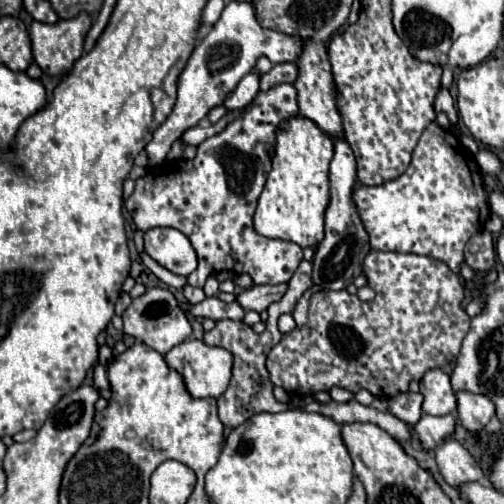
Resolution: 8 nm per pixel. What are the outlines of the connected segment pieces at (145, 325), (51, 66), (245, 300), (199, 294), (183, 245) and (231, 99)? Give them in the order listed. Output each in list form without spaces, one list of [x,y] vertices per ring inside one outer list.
[[[158,286],[148,288],[142,296],[134,298],[132,304],[126,308],[126,312],[122,314],[122,320],[124,320],[126,334],[134,336],[136,340],[144,342],[146,346],[150,346],[152,350],[156,350],[160,354],[166,354],[170,348],[184,342],[192,334],[192,326],[186,318],[186,312],[180,308],[174,294],[170,290],[158,288]]]
[[[80,12],[70,20],[58,20],[56,24],[40,24],[34,20],[30,26],[30,38],[36,64],[50,76],[66,74],[72,68],[72,64],[82,56],[84,36],[90,30],[90,26],[92,26],[92,16],[88,12]]]
[[[276,284],[276,286],[252,286],[248,290],[242,290],[236,296],[236,302],[248,312],[248,310],[256,310],[262,312],[266,310],[272,302],[280,300],[280,296],[286,292],[286,284]]]
[[[186,284],[186,286],[182,288],[182,292],[184,292],[184,296],[186,296],[186,300],[188,300],[190,304],[198,304],[198,302],[202,302],[202,300],[206,298],[202,288],[194,288],[194,286],[190,286],[190,284]]]
[[[150,228],[144,234],[144,250],[162,268],[178,276],[188,276],[198,264],[190,240],[176,228]]]
[[[250,72],[248,76],[244,76],[240,80],[240,84],[236,86],[236,90],[224,100],[226,110],[238,110],[238,108],[244,108],[246,104],[250,104],[254,100],[254,96],[258,94],[258,84],[260,84],[260,76],[256,72]]]

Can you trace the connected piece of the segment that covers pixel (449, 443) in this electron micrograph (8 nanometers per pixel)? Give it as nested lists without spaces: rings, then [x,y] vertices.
[[[446,438],[440,446],[436,446],[434,458],[442,478],[454,488],[464,482],[476,482],[484,478],[484,472],[480,470],[472,454],[454,438]]]

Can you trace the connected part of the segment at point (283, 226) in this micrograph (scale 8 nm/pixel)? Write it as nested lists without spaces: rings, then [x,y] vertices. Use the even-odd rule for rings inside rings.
[[[292,116],[276,130],[276,150],[272,170],[258,200],[254,228],[266,238],[296,242],[298,246],[316,246],[324,238],[324,212],[328,206],[328,164],[332,160],[332,138],[324,136],[312,120]]]

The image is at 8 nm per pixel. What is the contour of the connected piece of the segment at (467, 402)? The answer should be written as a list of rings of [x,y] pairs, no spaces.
[[[456,392],[456,416],[458,416],[458,424],[462,424],[468,432],[480,430],[488,424],[488,420],[496,414],[494,404],[480,394],[472,394],[472,392]]]

